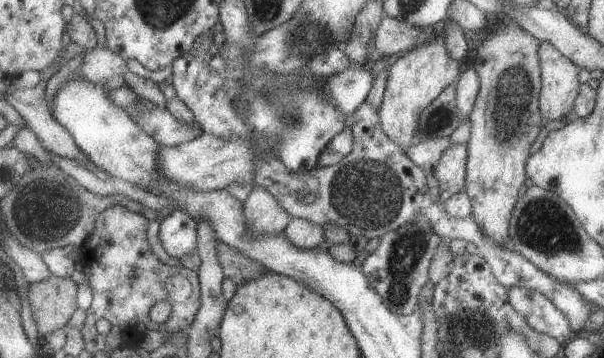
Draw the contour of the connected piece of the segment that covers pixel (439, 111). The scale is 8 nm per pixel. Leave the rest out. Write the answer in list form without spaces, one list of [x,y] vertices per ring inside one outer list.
[[[456,82],[449,84],[421,113],[418,141],[450,136],[461,125],[456,89]]]

